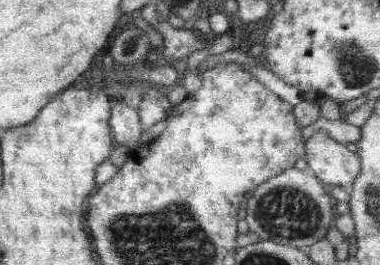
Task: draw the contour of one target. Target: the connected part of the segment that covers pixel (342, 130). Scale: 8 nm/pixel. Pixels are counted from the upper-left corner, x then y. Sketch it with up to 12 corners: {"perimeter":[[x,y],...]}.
{"perimeter":[[326,113],[303,128],[306,142],[315,132],[349,145],[361,137],[359,126]]}

